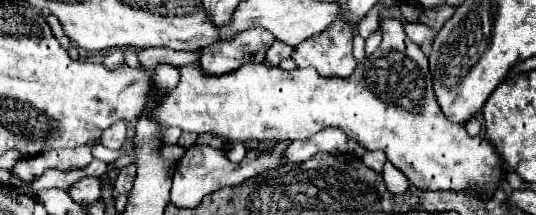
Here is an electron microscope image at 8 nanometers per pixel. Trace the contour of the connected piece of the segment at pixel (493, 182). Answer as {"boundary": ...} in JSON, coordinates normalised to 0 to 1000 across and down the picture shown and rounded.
{"boundary":[[[709,79],[715,126],[715,191],[707,228],[666,302],[651,367],[606,367],[595,358],[588,321],[550,321],[528,330],[494,293],[457,293],[446,330],[431,349],[379,349],[371,293],[330,312],[338,367],[319,433],[304,442],[278,516],[282,553],[300,591],[334,591],[353,619],[397,619],[431,665],[457,656],[550,656],[573,647],[606,591],[636,591],[651,647],[670,674],[696,693],[715,693],[722,740],[756,805],[756,823],[782,879],[800,888],[856,888],[871,907],[916,916],[942,842],[946,786],[938,777],[938,730],[924,702],[916,656],[901,637],[879,637],[864,572],[841,572],[812,460],[804,330],[797,312],[797,265],[785,219],[767,200],[737,79]]]}

